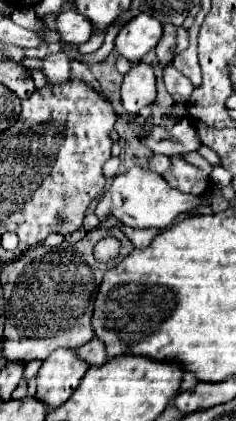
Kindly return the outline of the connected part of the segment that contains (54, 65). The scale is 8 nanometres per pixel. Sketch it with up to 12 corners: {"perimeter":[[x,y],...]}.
{"perimeter":[[65,53],[45,55],[41,71],[49,85],[71,79]]}

